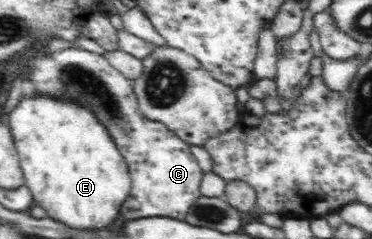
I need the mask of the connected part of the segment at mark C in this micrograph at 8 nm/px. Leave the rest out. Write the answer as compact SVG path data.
M53 45L44 47L26 62L24 82L33 90L42 90L42 94L70 94L70 98L82 98L82 102L90 102L90 106L98 110L97 118L102 118L102 122L110 126L110 134L114 134L114 142L118 142L116 145L125 158L134 182L126 202L119 207L119 214L123 220L131 221L136 218L148 218L148 216L168 216L168 218L184 220L188 210L203 196L200 186L203 172L196 155L190 151L190 145L160 122L145 118L136 100L134 81L113 68L104 55L81 49L79 46L61 49L55 49Z

